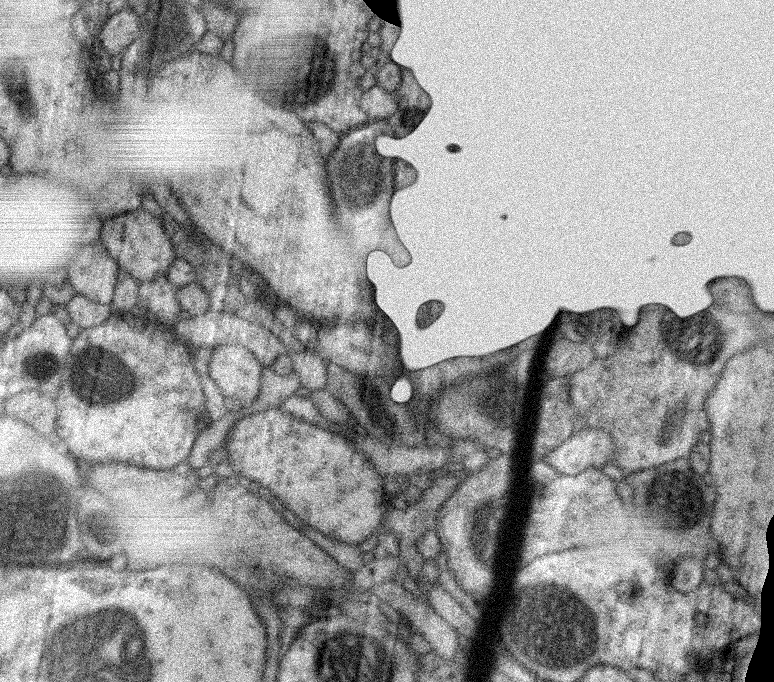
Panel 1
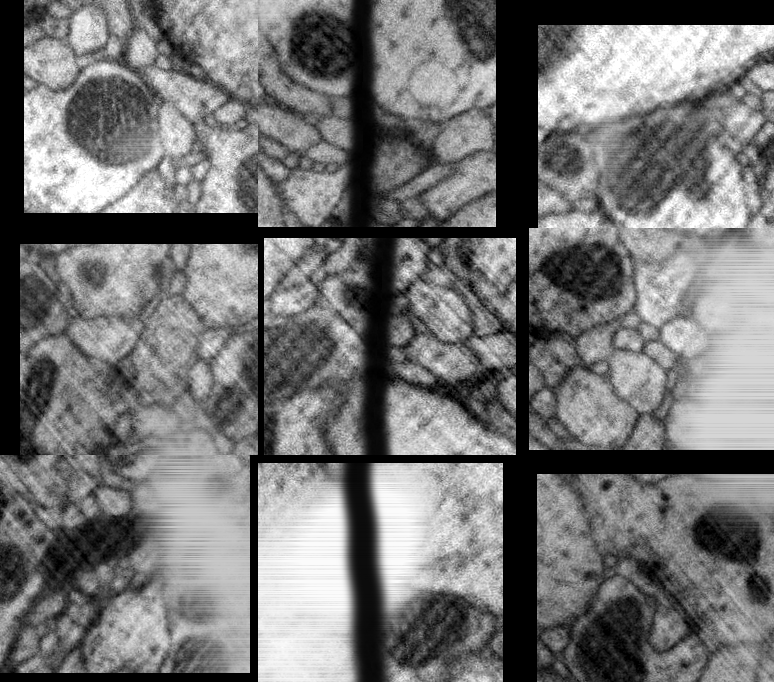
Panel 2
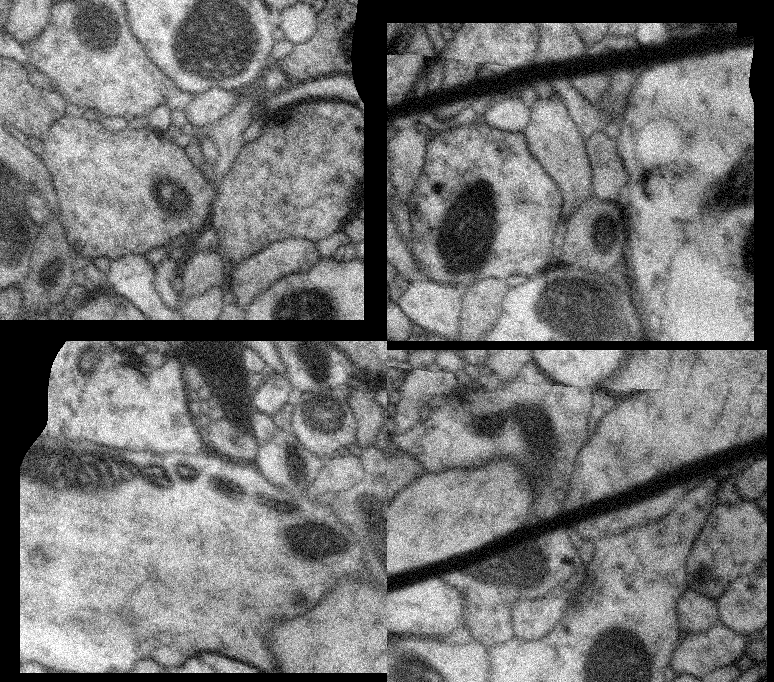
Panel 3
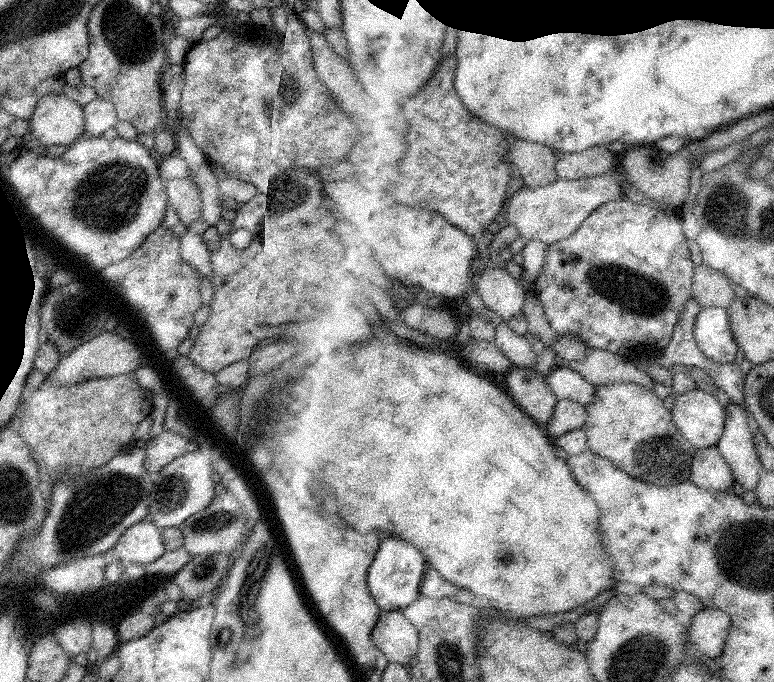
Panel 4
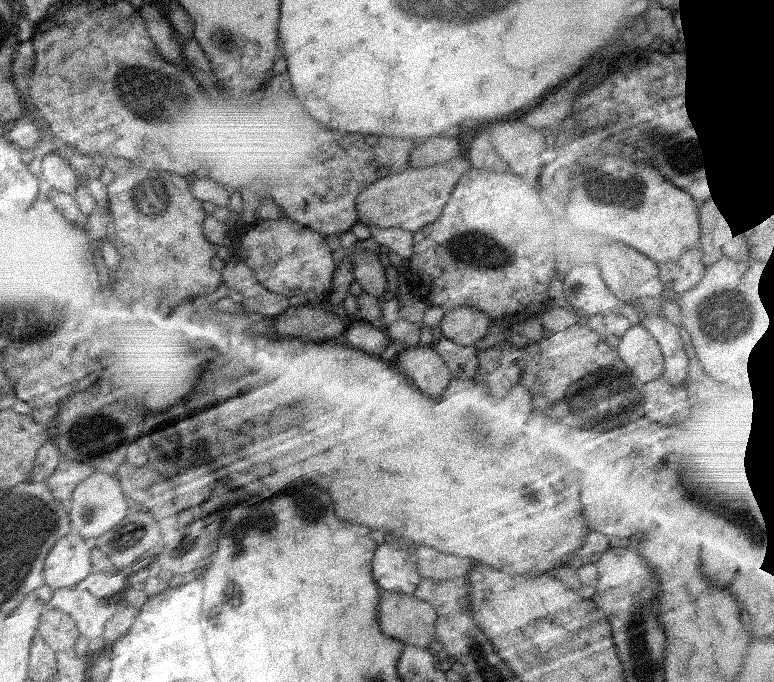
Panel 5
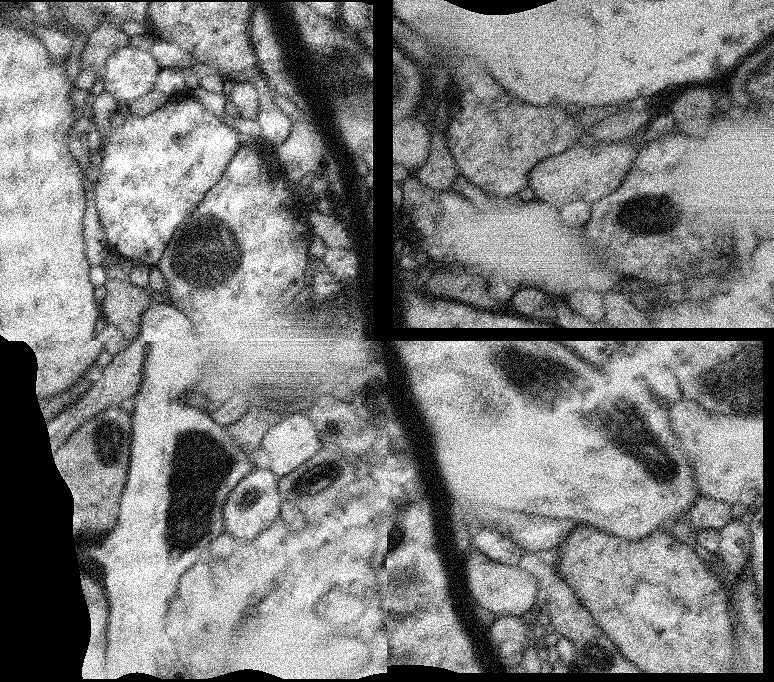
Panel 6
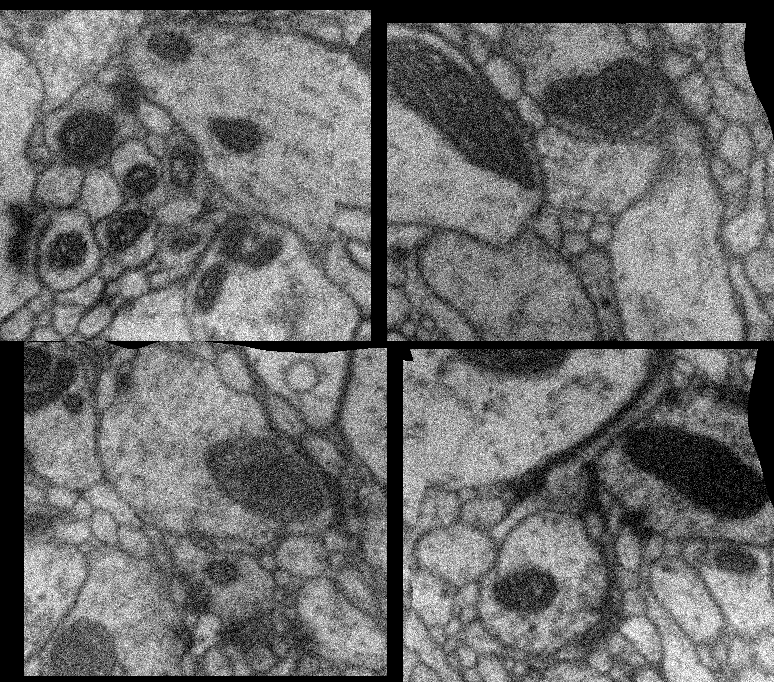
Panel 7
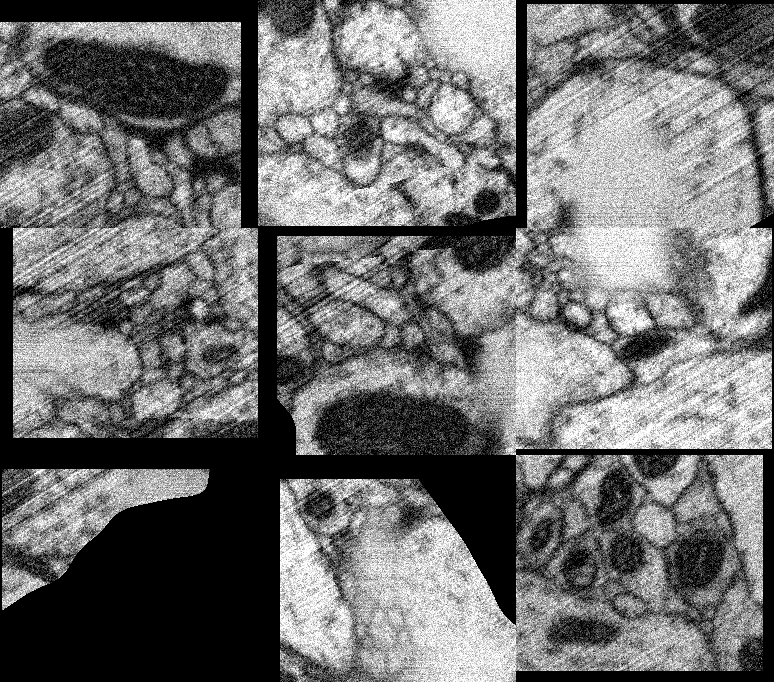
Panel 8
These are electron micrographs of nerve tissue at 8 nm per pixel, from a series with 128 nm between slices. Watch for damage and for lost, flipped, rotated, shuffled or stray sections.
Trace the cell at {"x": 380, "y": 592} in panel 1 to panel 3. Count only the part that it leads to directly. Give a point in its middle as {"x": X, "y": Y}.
{"x": 204, "y": 269}

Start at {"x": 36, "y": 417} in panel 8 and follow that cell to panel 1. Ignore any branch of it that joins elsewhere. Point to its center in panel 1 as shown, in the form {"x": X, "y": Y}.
{"x": 236, "y": 371}

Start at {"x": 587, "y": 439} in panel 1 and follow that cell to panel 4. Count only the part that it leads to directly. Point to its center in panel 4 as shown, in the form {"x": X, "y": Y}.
{"x": 103, "y": 356}

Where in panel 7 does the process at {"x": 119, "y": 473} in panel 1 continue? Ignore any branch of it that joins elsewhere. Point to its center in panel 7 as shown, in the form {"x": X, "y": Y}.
{"x": 461, "y": 554}

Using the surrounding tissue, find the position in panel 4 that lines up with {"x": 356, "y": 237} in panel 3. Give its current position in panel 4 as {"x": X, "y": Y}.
{"x": 309, "y": 16}

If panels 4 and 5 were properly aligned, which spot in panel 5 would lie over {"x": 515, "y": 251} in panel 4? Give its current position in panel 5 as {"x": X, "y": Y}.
{"x": 384, "y": 241}

